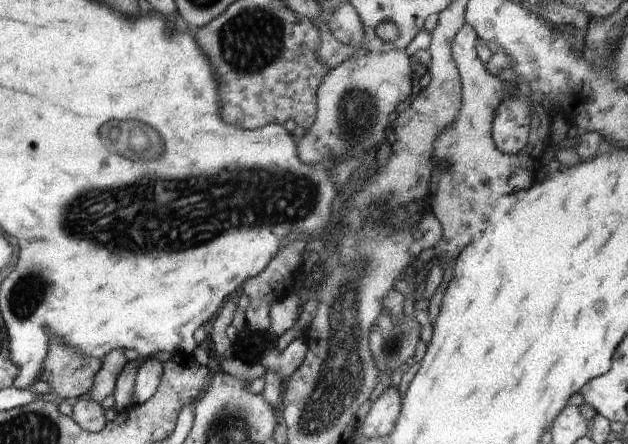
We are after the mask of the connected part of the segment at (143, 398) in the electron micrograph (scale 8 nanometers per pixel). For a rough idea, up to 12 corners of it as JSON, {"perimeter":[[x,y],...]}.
{"perimeter":[[141,360],[131,405],[143,405],[161,384],[163,363]]}

